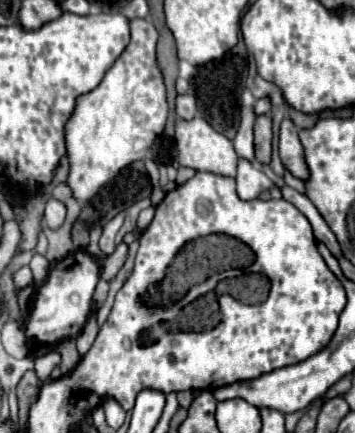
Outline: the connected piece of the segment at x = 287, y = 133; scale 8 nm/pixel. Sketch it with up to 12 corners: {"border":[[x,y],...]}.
{"border":[[290,119],[280,125],[280,159],[296,179],[310,171],[298,129]]}

